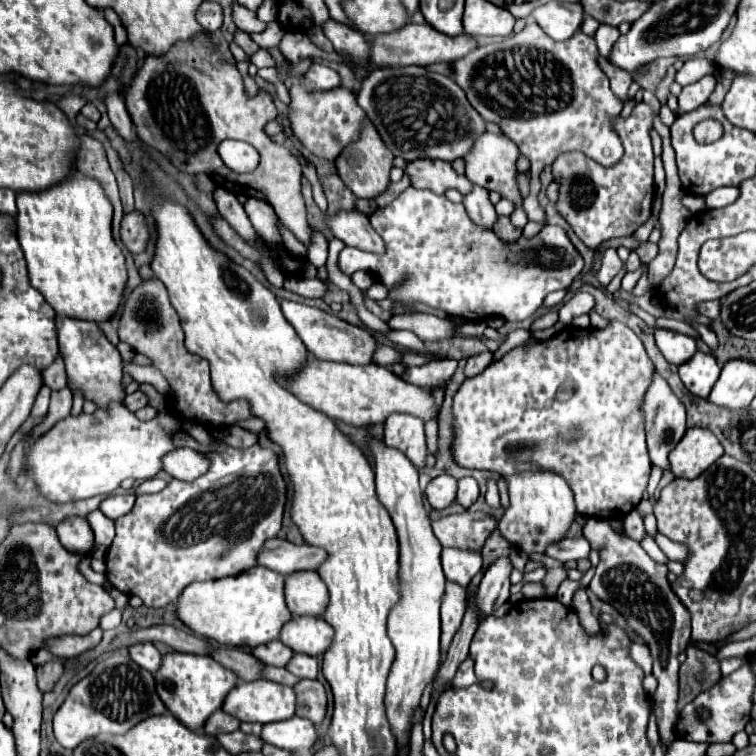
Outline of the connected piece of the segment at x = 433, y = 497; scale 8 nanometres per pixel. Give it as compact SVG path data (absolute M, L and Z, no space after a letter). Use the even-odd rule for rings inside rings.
M440 475L432 479L426 487L426 499L432 505L432 509L446 509L456 499L456 479L450 475Z

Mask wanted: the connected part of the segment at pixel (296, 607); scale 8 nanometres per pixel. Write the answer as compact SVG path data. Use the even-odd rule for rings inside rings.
M296 571L284 581L284 597L292 615L320 617L328 603L328 589L316 571Z

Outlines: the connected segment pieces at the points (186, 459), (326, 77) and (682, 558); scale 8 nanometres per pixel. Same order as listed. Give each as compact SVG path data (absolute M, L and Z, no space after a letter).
M182 447L164 457L164 471L180 481L194 481L208 471L208 459L194 449Z
M314 63L306 71L306 77L310 79L310 85L314 89L334 89L340 85L340 75L322 63Z
M658 533L658 537L656 537L656 543L658 543L658 547L666 553L666 557L668 557L670 561L680 561L680 563L686 563L686 561L688 561L688 547L684 547L682 543L670 541L668 537L664 537L664 535L660 535L660 533Z

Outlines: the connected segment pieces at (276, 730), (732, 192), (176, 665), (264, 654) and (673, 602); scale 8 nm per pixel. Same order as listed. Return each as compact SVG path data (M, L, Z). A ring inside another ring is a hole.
M292 717L284 723L268 723L262 727L260 737L286 751L308 751L316 741L316 729L310 719L304 717Z
M722 187L722 189L716 189L712 193L706 195L706 205L710 209L718 209L718 207L726 207L730 203L734 203L738 199L740 191L738 187Z
M176 651L164 655L164 663L160 665L160 671L154 673L154 679L156 679L156 693L160 695L166 709L192 731L204 727L206 719L222 707L224 697L238 681L238 677L230 669L222 667L212 657Z
M272 641L272 643L264 643L262 647L254 647L252 655L256 659L260 659L262 663L268 663L274 667L284 667L290 661L292 651L282 641Z
M588 517L584 523L584 537L592 543L592 549L600 553L600 563L596 575L590 583L590 589L602 599L614 605L628 621L628 625L638 631L654 657L654 677L658 679L658 689L652 695L652 711L656 715L660 741L664 747L676 739L676 721L678 721L678 655L690 643L690 613L680 603L680 599L670 589L666 579L666 565L656 563L634 539L620 537L606 519Z

